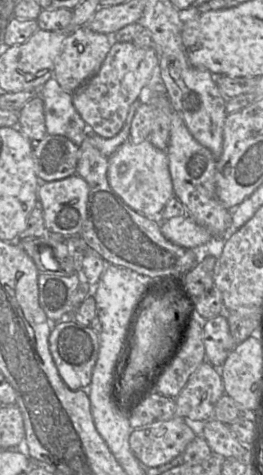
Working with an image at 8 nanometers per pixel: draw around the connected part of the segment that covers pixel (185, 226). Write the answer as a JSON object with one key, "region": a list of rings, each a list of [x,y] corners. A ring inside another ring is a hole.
{"region":[[[173,217],[160,222],[163,236],[182,247],[193,249],[209,242],[213,235],[198,225],[191,217]]]}

